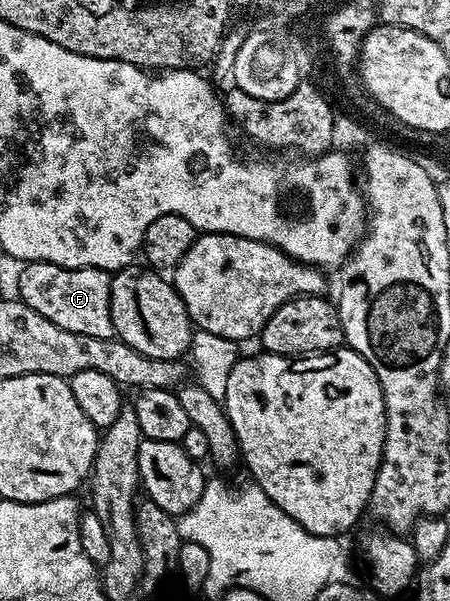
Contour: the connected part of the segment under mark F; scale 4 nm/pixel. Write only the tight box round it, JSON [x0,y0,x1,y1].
[17,262,115,338]

